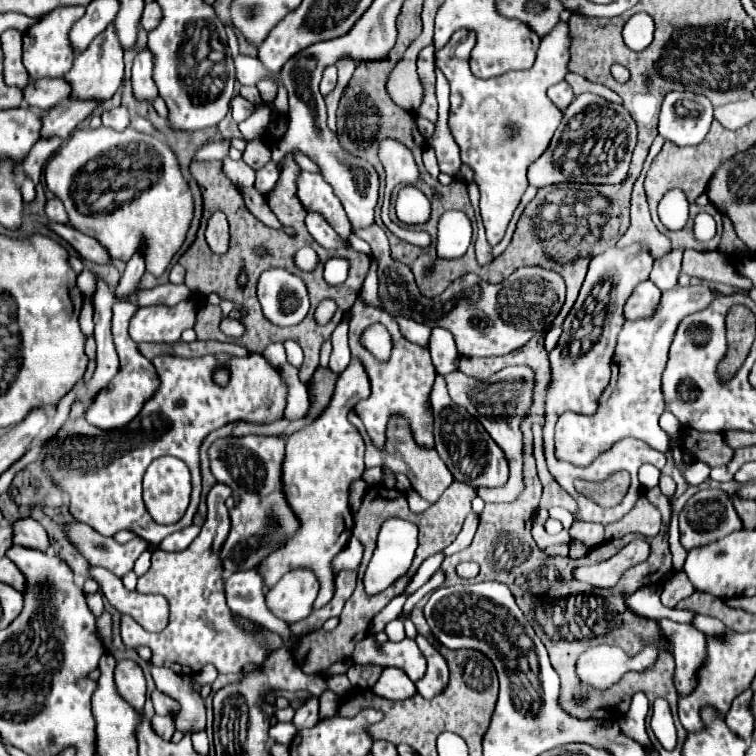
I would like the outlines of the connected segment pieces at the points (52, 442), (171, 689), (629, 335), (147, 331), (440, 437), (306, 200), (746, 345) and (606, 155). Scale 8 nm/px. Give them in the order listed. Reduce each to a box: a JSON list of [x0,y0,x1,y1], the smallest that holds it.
[[41,355,287,545],[151,667,205,735],[555,285,713,467],[129,301,195,343],[431,375,507,487],[297,171,351,239],[717,307,755,383],[527,93,637,187]]

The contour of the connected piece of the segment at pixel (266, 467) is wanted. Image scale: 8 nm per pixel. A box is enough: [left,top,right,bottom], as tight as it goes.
[209,435,299,573]

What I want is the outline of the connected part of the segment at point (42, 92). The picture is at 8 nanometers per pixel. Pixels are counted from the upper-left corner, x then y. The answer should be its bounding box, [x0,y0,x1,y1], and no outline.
[23,79,69,111]

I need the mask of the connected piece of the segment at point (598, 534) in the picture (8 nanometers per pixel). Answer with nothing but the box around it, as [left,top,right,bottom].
[569,521,605,547]

